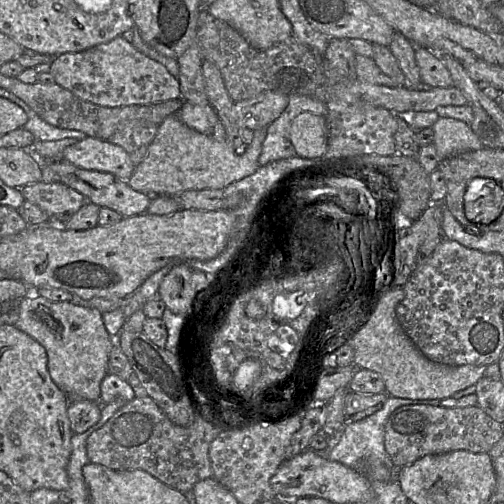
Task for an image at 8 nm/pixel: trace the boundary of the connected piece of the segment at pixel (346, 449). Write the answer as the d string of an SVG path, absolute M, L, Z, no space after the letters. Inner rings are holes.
M389 396L383 407L374 414L352 423L347 423L337 439L331 439L331 446L327 451L316 452L319 456L340 462L361 474L366 475L366 459L377 458L386 467L392 468L392 461L384 446L384 430L391 413L405 405L431 405L441 406L440 399L413 400Z

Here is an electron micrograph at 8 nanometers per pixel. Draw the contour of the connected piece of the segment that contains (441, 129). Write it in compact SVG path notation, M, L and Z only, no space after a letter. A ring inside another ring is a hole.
M439 118L432 126L433 144L440 161L465 151L483 147L477 135L467 123L453 118Z

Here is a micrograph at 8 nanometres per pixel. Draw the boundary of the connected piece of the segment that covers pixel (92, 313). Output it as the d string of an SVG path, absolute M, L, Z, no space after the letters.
M30 292L18 298L18 318L14 326L39 342L46 350L48 371L69 399L100 402L100 385L108 374L108 359L116 345L106 330L102 313L71 302L50 301Z

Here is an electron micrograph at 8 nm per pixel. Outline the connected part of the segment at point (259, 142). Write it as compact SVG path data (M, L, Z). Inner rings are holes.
M177 115L168 116L159 126L144 159L135 166L127 181L135 191L150 197L174 196L189 190L222 189L252 175L259 168L259 156L266 137L266 128L253 131L253 139L242 155L236 155L226 142L197 132L185 125Z

